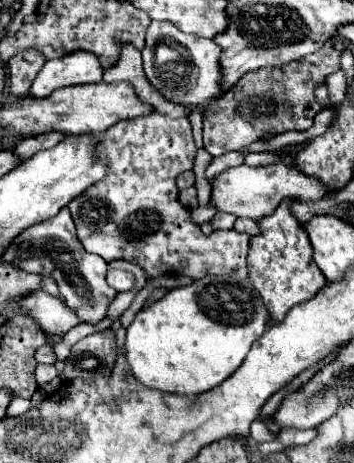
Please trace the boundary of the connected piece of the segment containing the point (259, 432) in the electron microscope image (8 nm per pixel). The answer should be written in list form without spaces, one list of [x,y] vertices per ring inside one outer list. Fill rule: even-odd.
[[[258,419],[251,424],[250,435],[258,443],[269,442],[277,437],[277,434],[271,433],[266,425]]]

